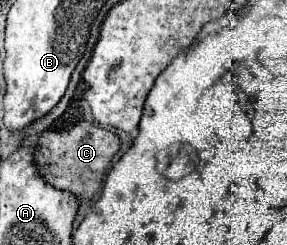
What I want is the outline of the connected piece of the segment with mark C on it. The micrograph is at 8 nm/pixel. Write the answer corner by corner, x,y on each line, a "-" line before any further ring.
79,122
69,130
45,130
35,146
33,158
39,174
55,188
71,192
81,204
93,204
103,190
105,174
119,150
119,136
93,122

